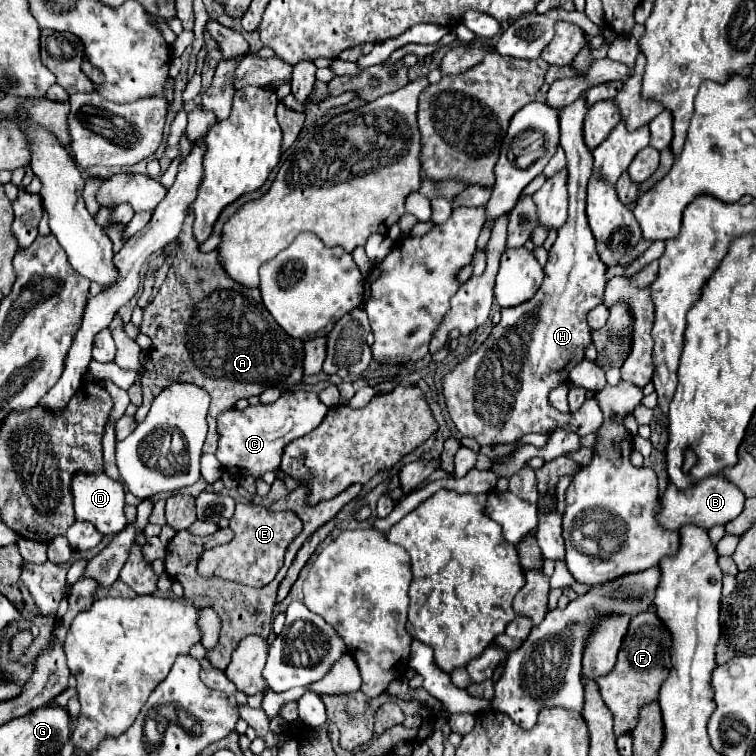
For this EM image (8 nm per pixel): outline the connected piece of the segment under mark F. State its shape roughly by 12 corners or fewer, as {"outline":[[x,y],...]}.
{"outline":[[655,609],[631,619],[613,673],[597,679],[617,737],[657,703],[671,631]]}

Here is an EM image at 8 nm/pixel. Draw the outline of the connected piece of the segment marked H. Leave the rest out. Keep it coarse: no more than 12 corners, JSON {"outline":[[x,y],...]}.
{"outline":[[585,95],[559,109],[569,217],[529,301],[443,377],[479,445],[597,432],[549,393],[591,345],[607,267],[585,215]]}

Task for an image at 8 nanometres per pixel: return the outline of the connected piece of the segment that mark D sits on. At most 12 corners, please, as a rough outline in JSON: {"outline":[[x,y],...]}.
{"outline":[[75,475],[75,519],[101,535],[127,527],[123,485]]}

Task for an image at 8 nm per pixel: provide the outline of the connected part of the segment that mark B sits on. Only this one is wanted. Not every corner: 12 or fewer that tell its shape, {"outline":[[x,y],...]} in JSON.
{"outline":[[723,475],[689,491],[667,487],[663,529],[711,529],[743,513],[745,493]]}

